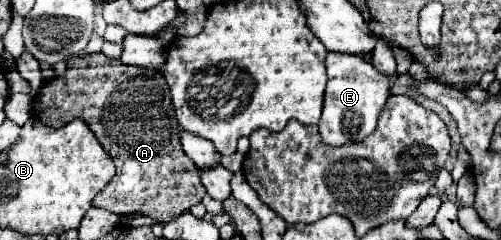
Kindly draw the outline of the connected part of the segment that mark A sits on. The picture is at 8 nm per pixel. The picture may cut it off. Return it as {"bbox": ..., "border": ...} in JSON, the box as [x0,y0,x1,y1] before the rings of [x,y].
{"bbox":[32,52,206,224],"border":[[[102,52],[82,54],[68,60],[68,70],[64,76],[56,76],[54,80],[44,84],[42,92],[34,98],[32,110],[34,116],[50,128],[62,128],[74,118],[82,118],[90,126],[98,142],[106,146],[106,152],[116,164],[116,174],[106,184],[106,188],[98,192],[92,200],[92,206],[96,208],[104,208],[120,216],[130,212],[142,212],[152,220],[164,224],[188,212],[190,206],[198,204],[206,196],[206,188],[200,182],[200,170],[182,150],[170,88],[158,70],[126,66],[116,58],[106,58],[106,54]]]}

